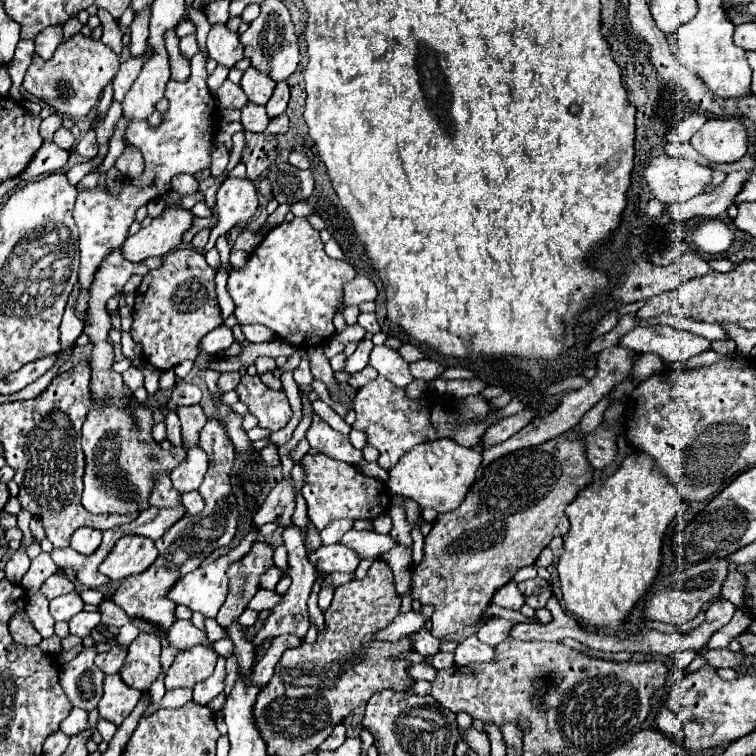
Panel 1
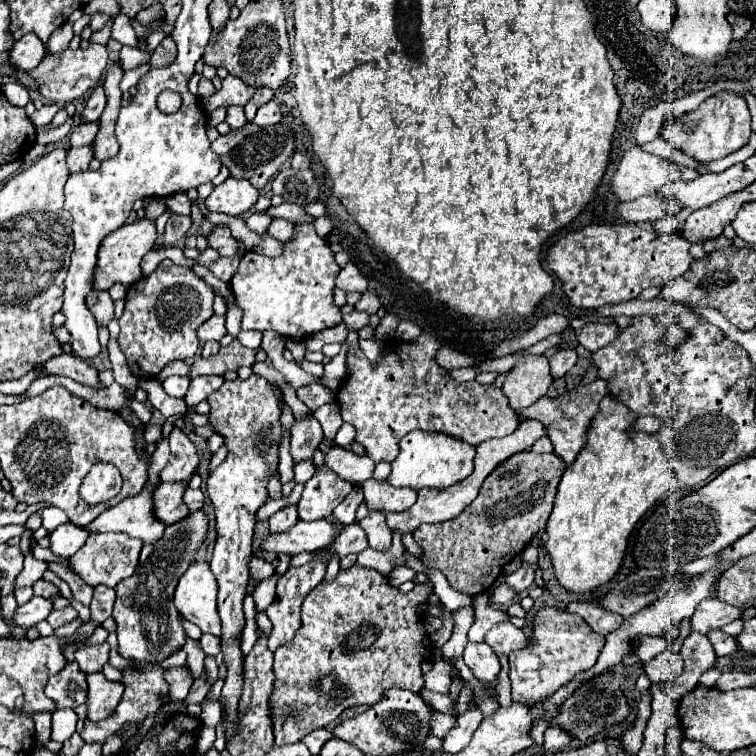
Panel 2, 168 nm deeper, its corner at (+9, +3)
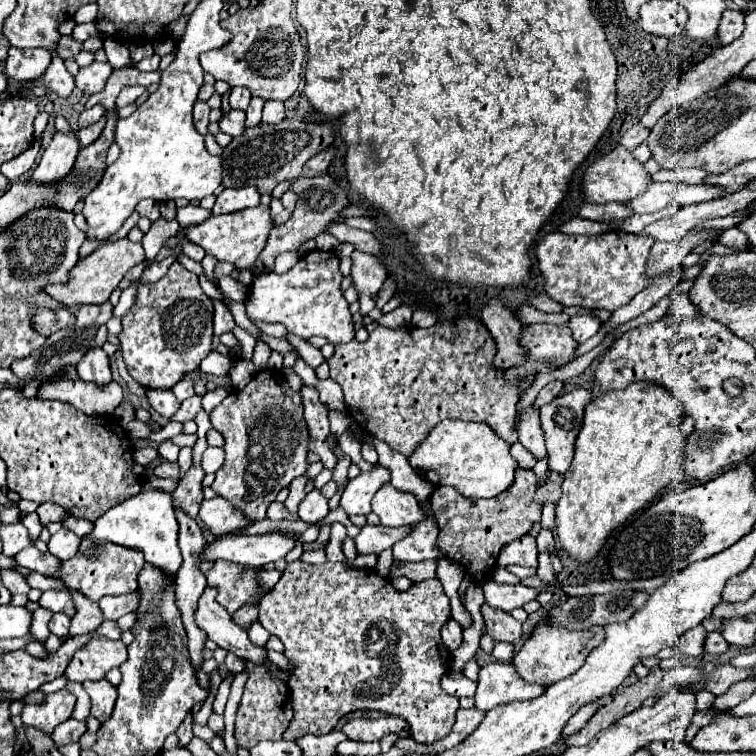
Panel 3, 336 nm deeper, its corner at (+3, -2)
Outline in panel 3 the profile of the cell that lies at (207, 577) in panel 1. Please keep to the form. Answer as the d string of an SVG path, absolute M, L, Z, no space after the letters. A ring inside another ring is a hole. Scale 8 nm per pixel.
M206 586L204 594L198 600L194 620L198 626L206 632L206 636L216 642L220 648L244 658L244 660L254 660L256 664L262 664L268 660L266 648L258 648L248 640L246 630L236 626L232 622L232 616L228 610L216 602L218 590L212 586Z

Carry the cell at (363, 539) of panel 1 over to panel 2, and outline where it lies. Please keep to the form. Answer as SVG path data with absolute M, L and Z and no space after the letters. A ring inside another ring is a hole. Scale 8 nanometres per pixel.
M298 521L294 527L282 531L282 533L270 533L262 539L260 549L274 553L274 555L282 555L282 553L290 553L290 555L298 555L302 551L318 551L324 545L328 545L336 535L336 529L324 521Z

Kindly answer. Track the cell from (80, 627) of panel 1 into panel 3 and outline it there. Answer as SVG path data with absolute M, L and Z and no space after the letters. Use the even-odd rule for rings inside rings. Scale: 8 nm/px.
M54 614L50 620L50 632L56 636L66 636L70 628L70 616L68 614Z

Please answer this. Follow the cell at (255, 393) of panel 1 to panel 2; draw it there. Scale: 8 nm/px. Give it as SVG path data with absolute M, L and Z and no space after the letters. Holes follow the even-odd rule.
M252 373L248 379L234 379L234 381L224 381L220 389L216 389L212 395L208 395L210 403L210 427L214 433L224 437L224 447L228 449L228 455L222 465L218 465L208 481L206 481L206 493L214 505L214 515L216 515L216 547L214 555L210 561L212 573L218 581L218 611L222 617L222 653L224 661L228 665L228 675L226 683L220 695L220 705L222 711L228 717L228 737L232 735L236 727L236 701L240 699L240 685L242 685L242 651L240 651L240 631L244 629L244 613L242 613L242 601L246 595L246 585L248 585L248 563L252 557L252 533L254 533L254 523L256 523L256 511L266 503L268 493L266 485L268 479L276 473L278 469L278 447L280 447L280 393L272 389L272 385Z

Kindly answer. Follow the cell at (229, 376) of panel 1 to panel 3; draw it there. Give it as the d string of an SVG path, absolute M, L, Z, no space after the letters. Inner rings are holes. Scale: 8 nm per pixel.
M194 394L194 396L190 396L188 400L182 402L180 410L174 414L174 420L178 420L178 422L194 420L200 410L202 410L202 396L200 394Z

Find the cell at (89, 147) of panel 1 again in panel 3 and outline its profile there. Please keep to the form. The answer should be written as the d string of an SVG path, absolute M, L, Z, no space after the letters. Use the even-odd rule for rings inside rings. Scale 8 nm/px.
M106 116L100 120L100 122L96 122L96 124L92 124L92 126L88 126L88 128L82 128L82 130L78 130L76 134L78 134L78 140L80 140L80 146L84 148L84 146L88 146L88 144L92 144L98 136L100 136L100 132L104 130L104 124L106 124Z

